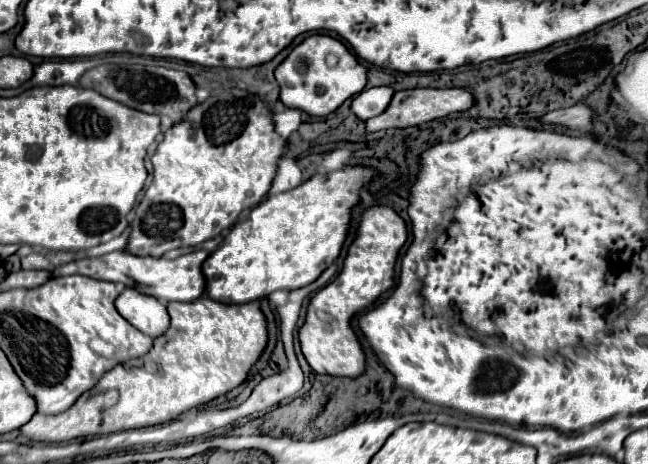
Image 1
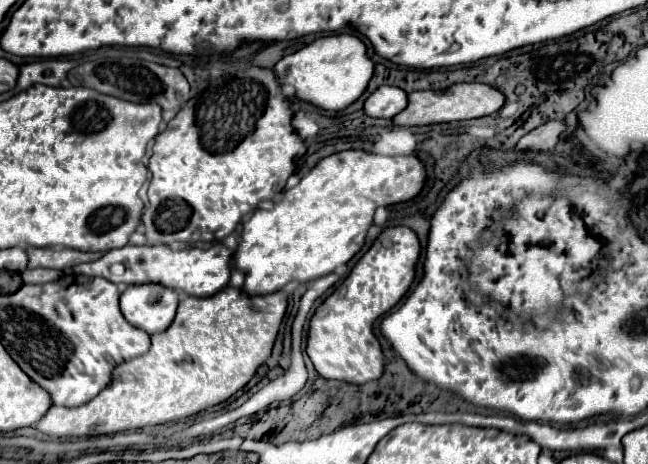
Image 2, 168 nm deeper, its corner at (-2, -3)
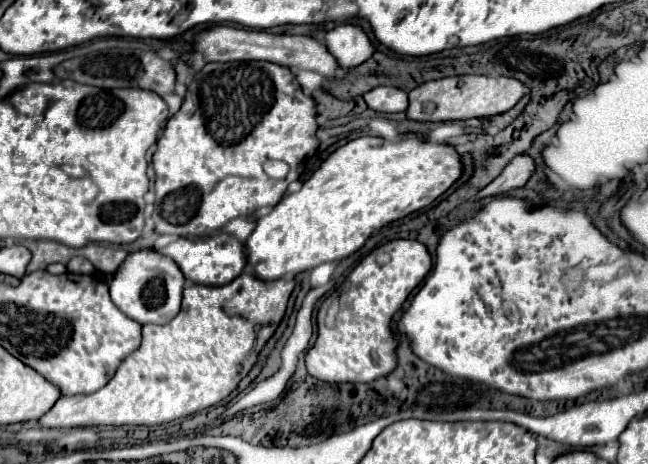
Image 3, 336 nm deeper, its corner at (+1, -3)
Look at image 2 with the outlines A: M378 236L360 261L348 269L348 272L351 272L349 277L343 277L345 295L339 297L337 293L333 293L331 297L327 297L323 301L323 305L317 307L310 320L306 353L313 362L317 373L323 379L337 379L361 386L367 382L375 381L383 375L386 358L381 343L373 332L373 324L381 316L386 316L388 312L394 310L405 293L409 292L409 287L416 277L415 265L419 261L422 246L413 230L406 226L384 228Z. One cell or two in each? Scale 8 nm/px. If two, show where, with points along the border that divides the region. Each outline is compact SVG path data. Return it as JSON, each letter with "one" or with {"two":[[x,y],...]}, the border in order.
{"A":"one"}

